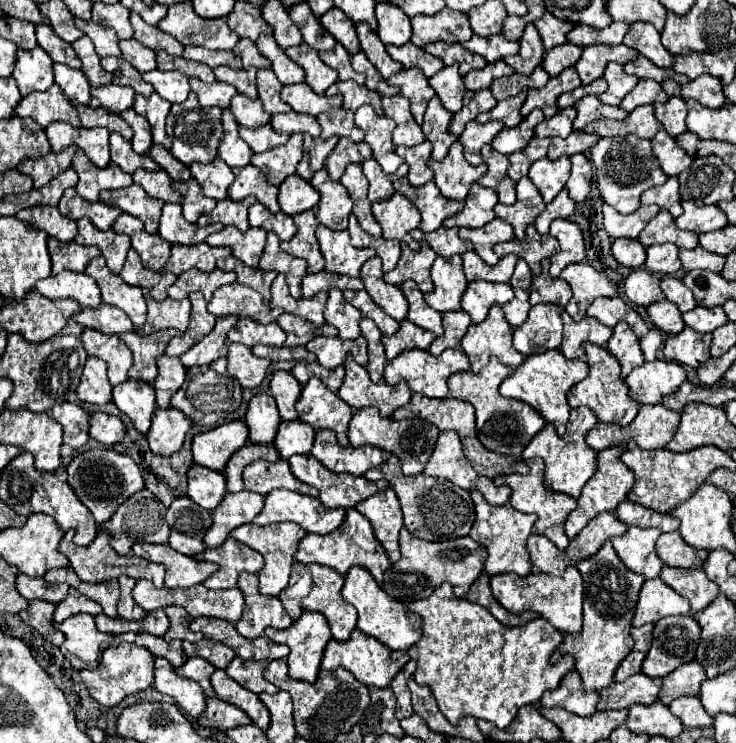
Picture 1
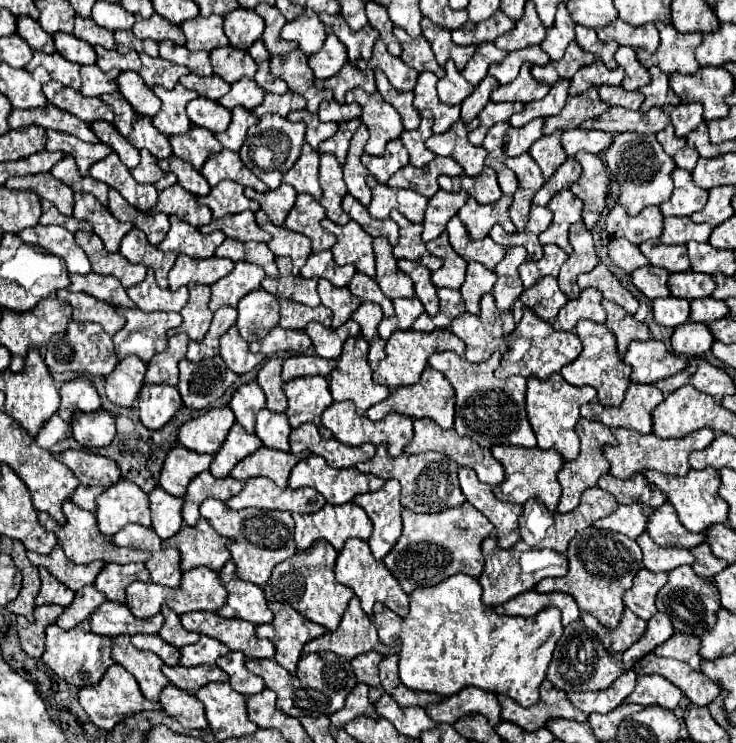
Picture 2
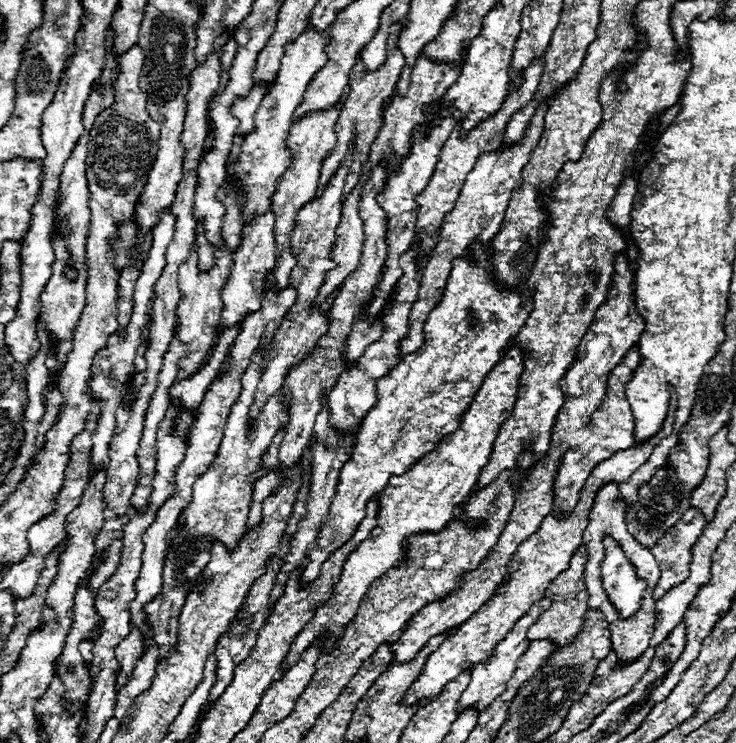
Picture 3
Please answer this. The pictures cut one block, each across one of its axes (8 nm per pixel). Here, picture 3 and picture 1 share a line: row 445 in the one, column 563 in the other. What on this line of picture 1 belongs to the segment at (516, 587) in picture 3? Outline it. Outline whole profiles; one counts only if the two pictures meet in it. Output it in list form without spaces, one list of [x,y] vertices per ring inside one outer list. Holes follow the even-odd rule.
[[[606,542],[590,560],[578,562],[576,568],[584,578],[584,628],[576,636],[564,636],[564,642],[556,648],[550,660],[556,664],[564,656],[572,656],[584,688],[588,692],[600,692],[614,682],[616,668],[634,646],[630,622],[638,602],[638,592],[646,578],[624,568],[610,542]]]

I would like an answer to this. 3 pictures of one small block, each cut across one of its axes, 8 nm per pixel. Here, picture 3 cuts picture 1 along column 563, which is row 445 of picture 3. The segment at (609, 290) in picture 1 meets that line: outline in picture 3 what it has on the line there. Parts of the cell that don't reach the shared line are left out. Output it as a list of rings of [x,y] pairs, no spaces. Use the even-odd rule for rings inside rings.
[[[282,428],[282,430],[278,432],[276,440],[272,440],[272,444],[270,444],[268,452],[264,454],[264,462],[262,462],[262,470],[270,470],[272,466],[278,466],[278,446],[280,446],[282,438],[284,438],[284,428]]]

